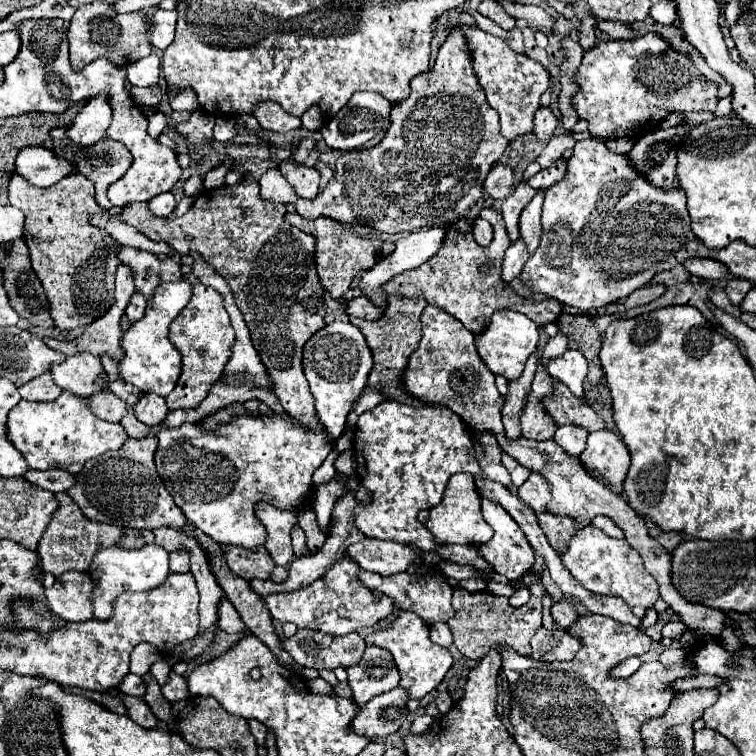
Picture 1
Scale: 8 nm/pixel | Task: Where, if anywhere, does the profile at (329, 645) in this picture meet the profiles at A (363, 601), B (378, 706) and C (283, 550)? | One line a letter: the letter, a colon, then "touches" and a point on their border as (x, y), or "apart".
A: touches (330, 633)
B: apart
C: apart

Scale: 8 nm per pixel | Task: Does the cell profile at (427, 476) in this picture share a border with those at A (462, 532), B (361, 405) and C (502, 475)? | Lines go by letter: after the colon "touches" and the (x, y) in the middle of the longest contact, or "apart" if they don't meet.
A: touches (447, 483)
B: touches (366, 411)
C: touches (481, 469)

